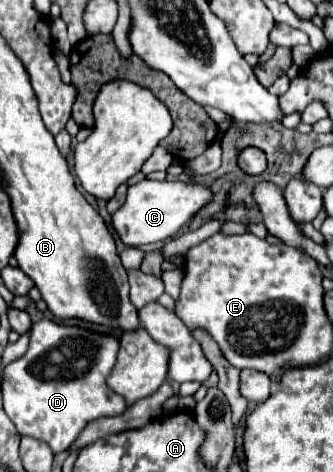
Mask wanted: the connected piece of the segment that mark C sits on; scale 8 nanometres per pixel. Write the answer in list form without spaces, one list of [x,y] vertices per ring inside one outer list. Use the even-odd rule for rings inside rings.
[[[143,179],[137,185],[131,185],[127,191],[125,205],[113,213],[113,229],[119,233],[121,241],[131,247],[141,247],[145,243],[165,241],[181,231],[185,223],[189,223],[201,207],[213,201],[213,193],[207,185],[195,181],[151,181]]]

